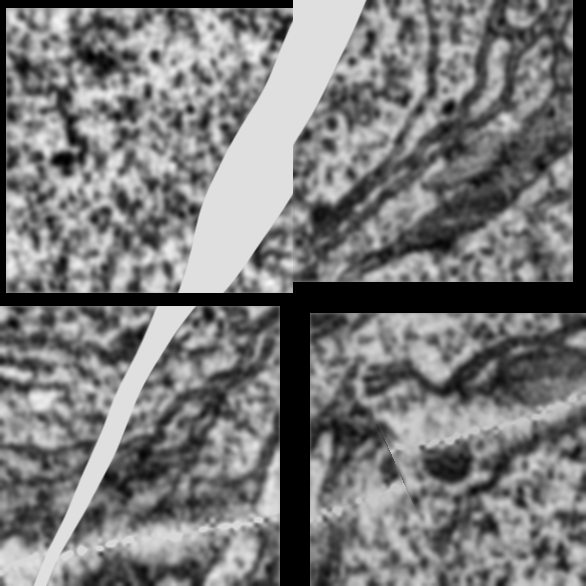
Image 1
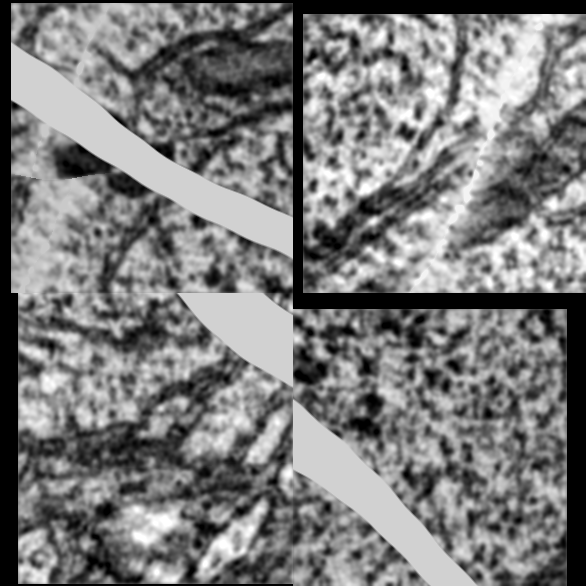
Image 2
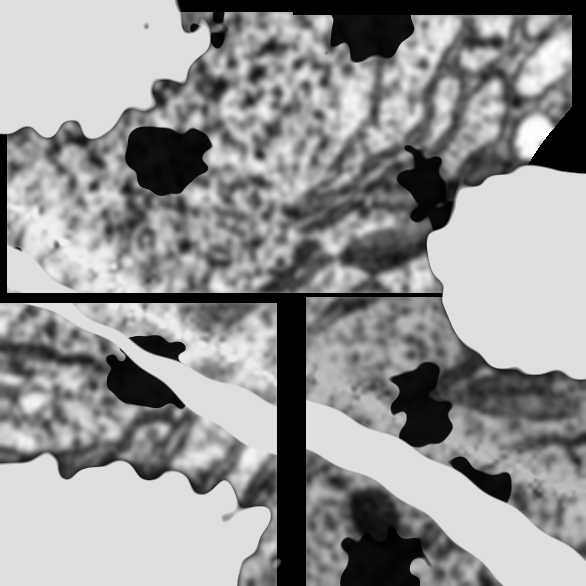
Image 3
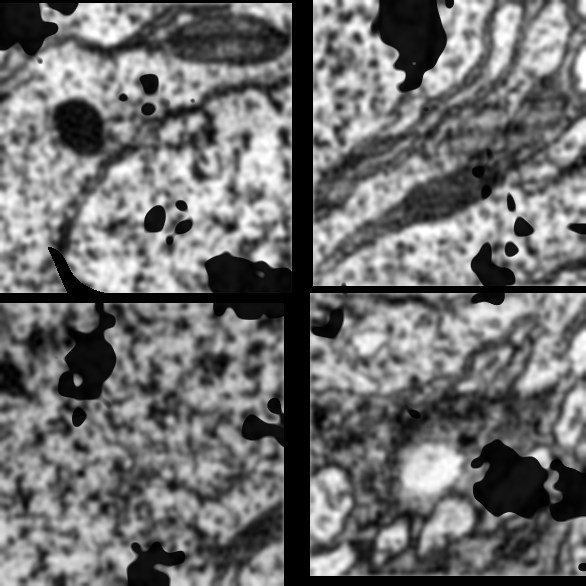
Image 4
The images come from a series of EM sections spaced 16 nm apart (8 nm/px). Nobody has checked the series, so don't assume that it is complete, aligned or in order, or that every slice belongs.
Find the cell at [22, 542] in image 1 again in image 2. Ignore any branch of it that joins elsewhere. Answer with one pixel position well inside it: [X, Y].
[31, 561]

